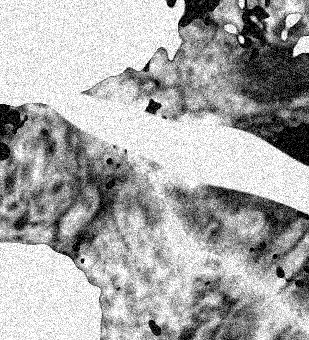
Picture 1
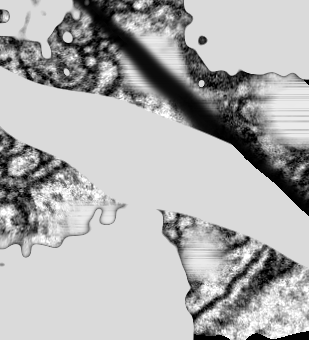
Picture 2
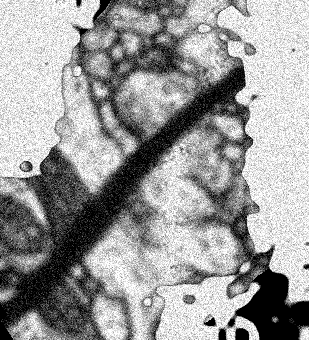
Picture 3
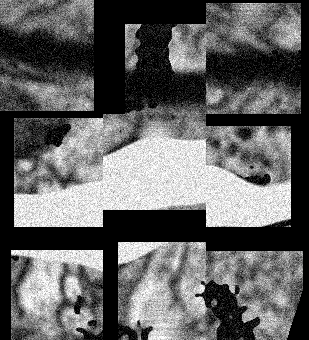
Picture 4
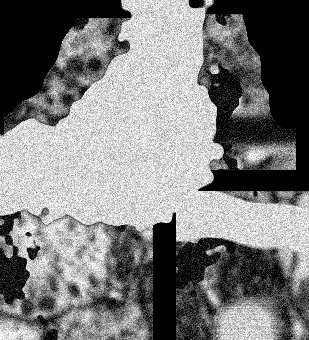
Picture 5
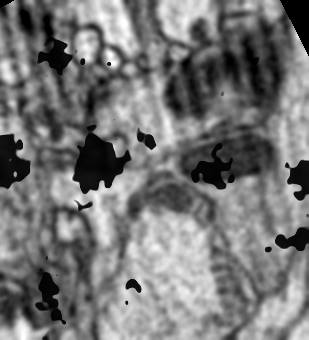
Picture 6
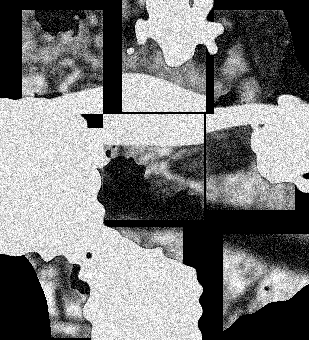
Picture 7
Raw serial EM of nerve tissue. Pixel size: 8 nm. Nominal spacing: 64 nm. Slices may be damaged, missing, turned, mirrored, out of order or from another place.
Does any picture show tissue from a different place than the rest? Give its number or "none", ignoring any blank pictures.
3

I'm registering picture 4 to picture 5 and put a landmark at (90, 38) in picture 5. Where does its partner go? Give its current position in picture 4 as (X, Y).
(269, 261)

